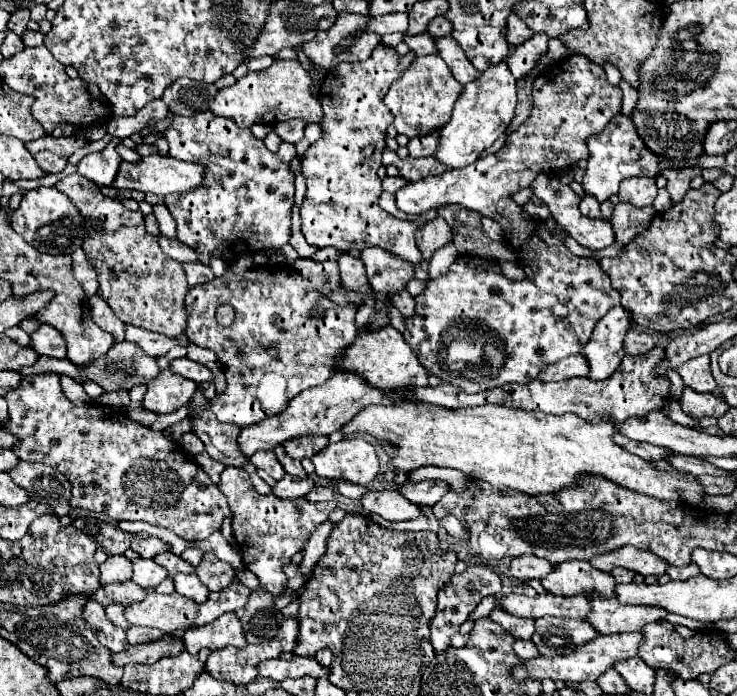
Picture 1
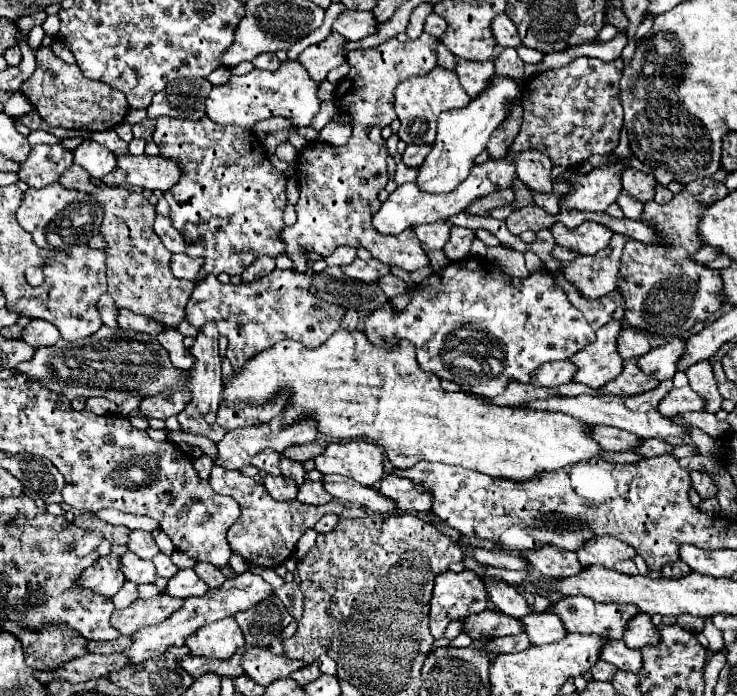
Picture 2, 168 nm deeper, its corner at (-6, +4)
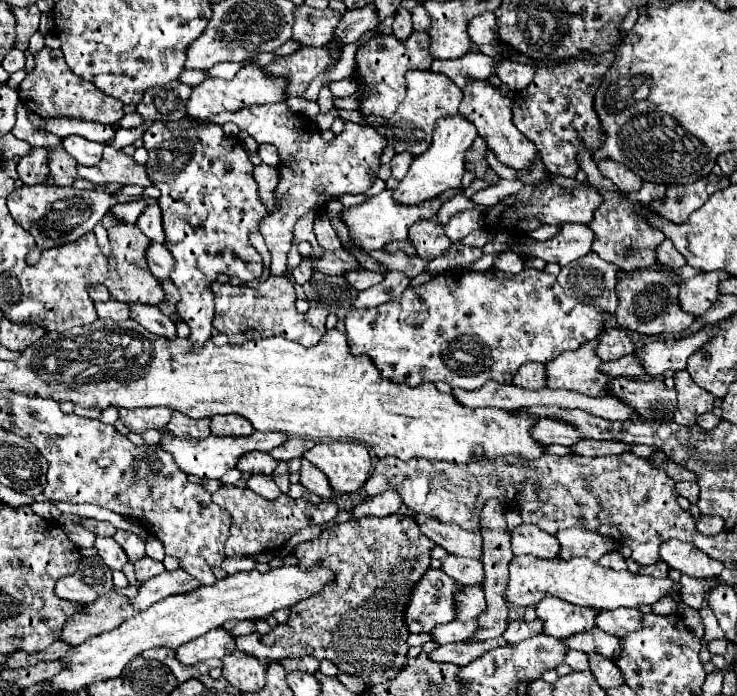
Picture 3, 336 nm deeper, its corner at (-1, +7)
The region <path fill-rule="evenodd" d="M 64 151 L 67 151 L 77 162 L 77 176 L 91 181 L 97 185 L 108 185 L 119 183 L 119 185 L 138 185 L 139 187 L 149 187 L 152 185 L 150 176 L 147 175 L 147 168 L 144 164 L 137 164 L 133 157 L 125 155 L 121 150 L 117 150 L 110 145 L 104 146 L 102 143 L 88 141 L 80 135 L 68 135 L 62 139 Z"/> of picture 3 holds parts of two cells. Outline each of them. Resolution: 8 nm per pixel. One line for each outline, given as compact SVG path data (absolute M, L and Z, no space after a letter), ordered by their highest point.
M68 135L62 139L64 151L67 151L77 164L90 166L99 163L103 152L102 143L88 141L80 135Z
M110 145L104 146L99 163L90 166L78 164L77 176L97 185L119 183L143 188L152 185L144 164L137 164L133 157Z

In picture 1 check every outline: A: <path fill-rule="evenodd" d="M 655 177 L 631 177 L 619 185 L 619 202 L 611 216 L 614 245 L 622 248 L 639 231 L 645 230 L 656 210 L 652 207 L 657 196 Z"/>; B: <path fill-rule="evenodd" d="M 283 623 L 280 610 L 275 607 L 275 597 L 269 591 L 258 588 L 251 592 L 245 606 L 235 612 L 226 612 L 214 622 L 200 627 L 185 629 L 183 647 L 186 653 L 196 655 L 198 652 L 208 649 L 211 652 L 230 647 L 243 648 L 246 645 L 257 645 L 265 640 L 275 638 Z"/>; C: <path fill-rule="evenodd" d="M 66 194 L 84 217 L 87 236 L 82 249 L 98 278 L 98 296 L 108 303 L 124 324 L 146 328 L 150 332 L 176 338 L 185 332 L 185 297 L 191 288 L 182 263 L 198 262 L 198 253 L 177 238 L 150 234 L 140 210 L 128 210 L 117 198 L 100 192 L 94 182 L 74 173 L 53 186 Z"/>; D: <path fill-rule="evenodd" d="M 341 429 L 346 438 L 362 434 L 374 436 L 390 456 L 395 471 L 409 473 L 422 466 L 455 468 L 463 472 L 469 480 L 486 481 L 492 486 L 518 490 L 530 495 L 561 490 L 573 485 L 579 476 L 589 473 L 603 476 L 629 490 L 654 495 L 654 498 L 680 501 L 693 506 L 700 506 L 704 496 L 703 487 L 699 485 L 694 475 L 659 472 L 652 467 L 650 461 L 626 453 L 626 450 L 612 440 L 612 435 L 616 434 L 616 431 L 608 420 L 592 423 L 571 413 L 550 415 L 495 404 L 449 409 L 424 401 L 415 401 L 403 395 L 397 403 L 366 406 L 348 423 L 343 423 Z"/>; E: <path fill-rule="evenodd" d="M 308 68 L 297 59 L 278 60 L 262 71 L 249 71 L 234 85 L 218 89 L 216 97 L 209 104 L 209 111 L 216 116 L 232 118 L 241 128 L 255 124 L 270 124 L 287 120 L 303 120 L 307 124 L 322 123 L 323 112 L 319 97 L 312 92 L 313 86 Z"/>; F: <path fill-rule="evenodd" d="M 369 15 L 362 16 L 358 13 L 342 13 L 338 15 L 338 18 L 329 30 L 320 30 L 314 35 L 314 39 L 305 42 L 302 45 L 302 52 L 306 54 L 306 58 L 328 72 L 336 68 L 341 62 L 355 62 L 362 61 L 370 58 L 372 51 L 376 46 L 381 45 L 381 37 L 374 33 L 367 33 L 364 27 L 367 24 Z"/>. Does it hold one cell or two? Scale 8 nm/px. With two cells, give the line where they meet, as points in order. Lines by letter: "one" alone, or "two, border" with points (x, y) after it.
A: two, border (621, 202), (627, 202), (638, 207), (651, 205)
B: two, border (235, 612), (235, 616), (241, 623), (242, 634), (247, 644)
C: two, border (157, 236), (159, 247), (169, 257), (181, 263)
D: one
E: one
F: one

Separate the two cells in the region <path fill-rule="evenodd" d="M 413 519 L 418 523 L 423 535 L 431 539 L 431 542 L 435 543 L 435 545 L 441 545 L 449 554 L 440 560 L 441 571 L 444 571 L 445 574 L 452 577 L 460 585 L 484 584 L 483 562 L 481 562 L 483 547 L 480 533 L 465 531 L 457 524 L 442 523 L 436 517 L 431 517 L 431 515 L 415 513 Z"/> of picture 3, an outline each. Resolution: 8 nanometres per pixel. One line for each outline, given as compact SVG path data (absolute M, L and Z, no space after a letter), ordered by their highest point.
M415 513L413 519L421 533L435 545L441 545L448 554L481 561L483 547L480 533L465 531L457 524L442 523L431 515Z
M447 555L441 560L441 571L460 585L484 584L483 562L478 559Z

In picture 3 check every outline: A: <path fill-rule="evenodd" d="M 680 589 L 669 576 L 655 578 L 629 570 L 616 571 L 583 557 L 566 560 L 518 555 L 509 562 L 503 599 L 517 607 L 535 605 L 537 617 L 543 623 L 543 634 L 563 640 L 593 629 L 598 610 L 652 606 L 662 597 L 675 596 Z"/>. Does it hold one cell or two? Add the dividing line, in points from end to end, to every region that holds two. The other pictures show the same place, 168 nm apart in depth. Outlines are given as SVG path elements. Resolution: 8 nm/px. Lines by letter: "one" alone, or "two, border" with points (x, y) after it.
A: two, border (534, 604), (544, 596), (550, 595), (562, 598), (576, 605), (591, 606), (597, 610)

